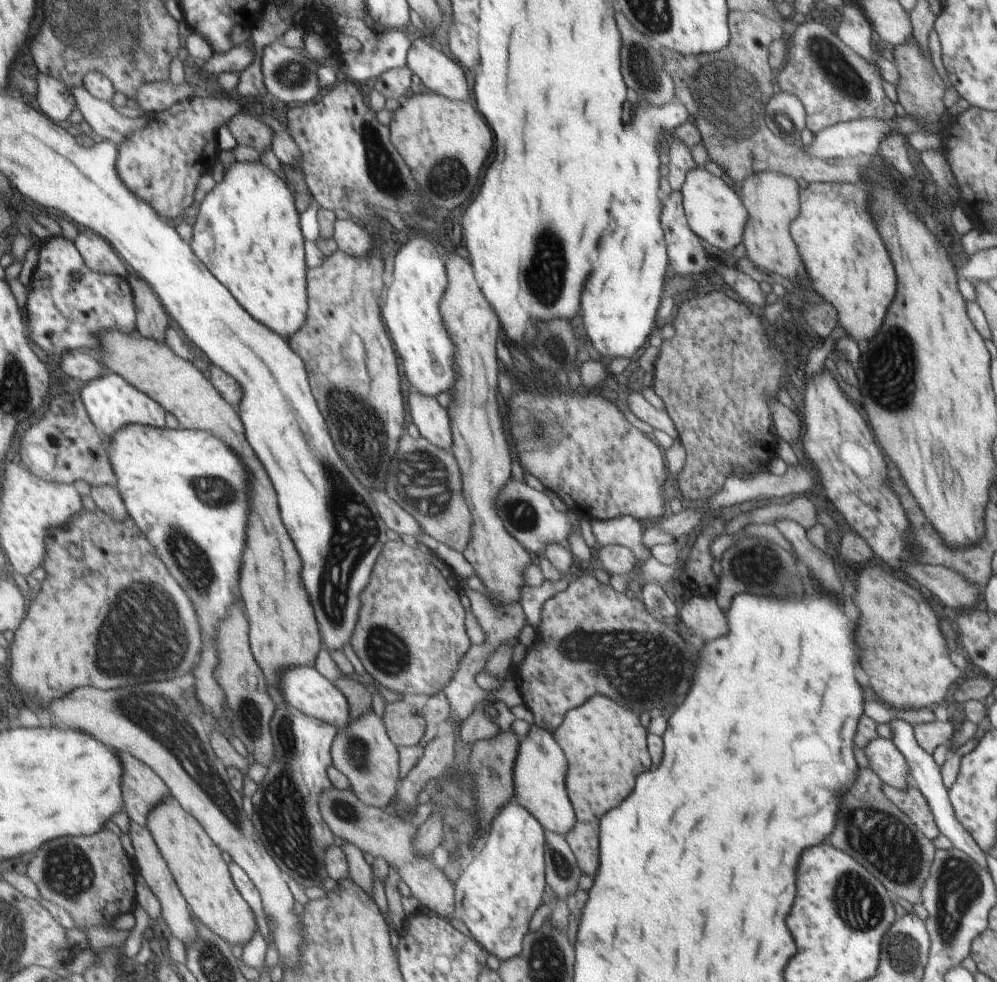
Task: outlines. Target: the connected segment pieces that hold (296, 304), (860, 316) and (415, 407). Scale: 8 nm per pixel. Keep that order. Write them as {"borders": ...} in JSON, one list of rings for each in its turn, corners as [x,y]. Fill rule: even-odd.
{"borders":[[[[260,160],[235,161],[225,170],[224,177],[199,204],[193,219],[190,244],[197,258],[209,267],[213,276],[225,284],[251,316],[257,316],[265,326],[277,334],[291,338],[308,324],[308,267],[305,264],[305,244],[301,232],[301,218],[295,208],[295,192],[273,170]]],[[[845,182],[808,183],[806,188],[801,188],[800,214],[797,215],[795,221],[791,223],[791,235],[792,239],[799,247],[802,270],[804,271],[805,276],[807,276],[807,280],[809,280],[811,290],[815,292],[815,295],[821,301],[827,301],[835,309],[837,326],[839,326],[857,345],[861,340],[869,340],[869,338],[879,330],[879,326],[881,326],[881,322],[883,322],[883,316],[885,316],[885,312],[887,312],[887,306],[889,306],[889,302],[891,302],[893,296],[895,296],[895,284],[897,284],[895,272],[893,272],[893,264],[891,264],[891,260],[889,260],[889,254],[887,254],[887,250],[885,250],[885,246],[883,246],[883,240],[881,240],[877,228],[875,228],[875,222],[873,222],[873,218],[871,218],[871,214],[869,214],[869,194],[865,194],[865,192],[861,190],[861,186]]],[[[410,385],[407,395],[409,418],[421,437],[441,450],[447,450],[452,444],[447,412],[433,396],[423,396]]]]}

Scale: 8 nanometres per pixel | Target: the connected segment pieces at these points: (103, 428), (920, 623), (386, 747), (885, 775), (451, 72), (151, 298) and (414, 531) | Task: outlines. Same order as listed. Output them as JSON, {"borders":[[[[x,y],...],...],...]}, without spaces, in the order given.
{"borders":[[[[107,371],[95,380],[87,382],[80,392],[85,408],[93,424],[101,432],[103,439],[113,440],[118,431],[129,424],[143,424],[143,426],[153,426],[155,428],[165,428],[165,416],[167,411],[159,402],[153,400],[146,392],[141,392],[140,388],[129,384],[120,374]]],[[[865,566],[857,576],[853,604],[861,608],[861,632],[857,632],[857,636],[863,654],[859,664],[867,674],[867,685],[873,694],[897,709],[939,704],[945,698],[949,684],[953,684],[962,672],[951,664],[945,650],[947,640],[941,630],[937,630],[937,618],[919,590],[907,586],[879,566]]],[[[371,708],[340,728],[332,746],[333,765],[349,777],[349,790],[363,804],[373,808],[387,809],[387,804],[396,794],[398,754],[389,740],[383,720]]],[[[875,737],[867,742],[862,749],[868,763],[869,770],[885,783],[893,788],[907,788],[911,783],[907,762],[889,739]]],[[[427,37],[410,42],[405,62],[427,90],[449,100],[469,100],[465,70],[444,49],[435,50]]],[[[129,273],[127,276],[133,294],[135,294],[137,307],[137,330],[145,338],[153,338],[164,342],[168,336],[168,328],[171,325],[168,312],[165,312],[164,304],[157,298],[156,292],[145,279],[137,274]]],[[[373,488],[368,493],[375,500],[377,514],[381,516],[381,520],[385,521],[386,528],[393,530],[398,535],[401,534],[401,536],[403,534],[413,536],[416,541],[419,541],[424,532],[421,530],[421,526],[405,510],[399,508],[394,500],[389,500],[389,497],[381,490]]]]}

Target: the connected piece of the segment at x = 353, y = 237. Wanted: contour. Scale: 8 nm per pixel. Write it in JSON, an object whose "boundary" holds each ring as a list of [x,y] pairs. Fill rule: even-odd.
{"boundary":[[[349,219],[336,221],[333,238],[338,248],[349,256],[367,256],[372,252],[372,240],[369,240],[369,236],[365,229]]]}

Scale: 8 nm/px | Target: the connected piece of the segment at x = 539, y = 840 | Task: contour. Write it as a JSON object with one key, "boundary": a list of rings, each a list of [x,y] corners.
{"boundary":[[[514,799],[493,817],[481,846],[460,869],[454,883],[453,914],[469,932],[471,938],[500,962],[520,955],[521,938],[527,932],[527,922],[539,906],[543,894],[544,827]]]}

